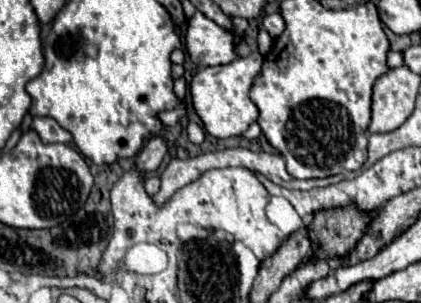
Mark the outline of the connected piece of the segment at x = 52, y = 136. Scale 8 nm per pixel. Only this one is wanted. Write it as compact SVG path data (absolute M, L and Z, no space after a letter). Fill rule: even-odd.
M34 117L32 119L32 129L38 133L40 141L44 143L70 143L72 135L58 125L52 117Z

